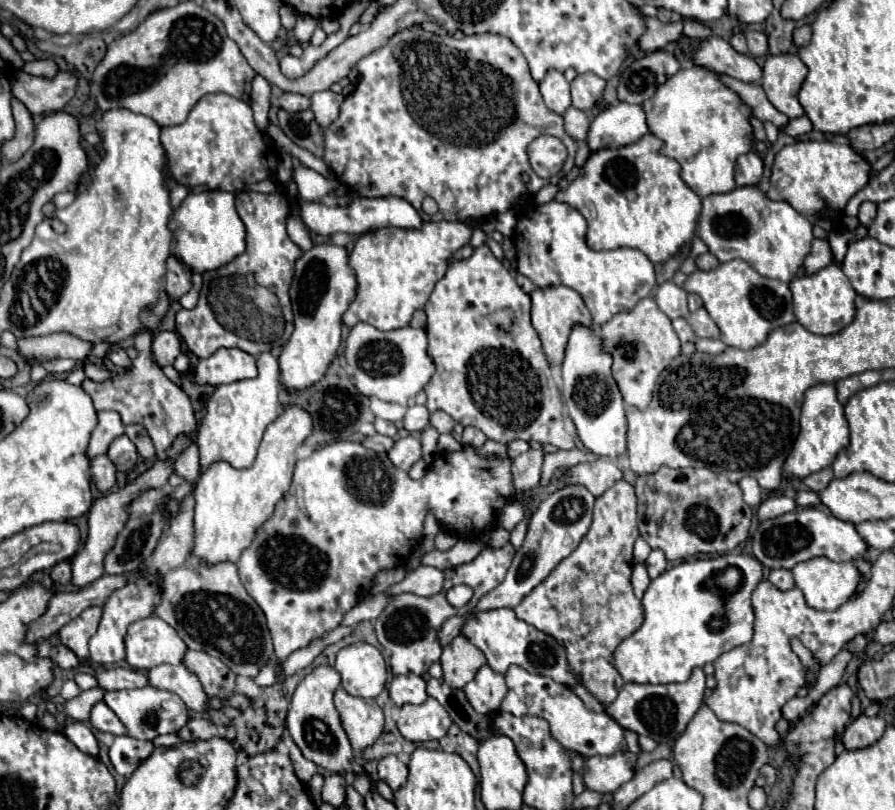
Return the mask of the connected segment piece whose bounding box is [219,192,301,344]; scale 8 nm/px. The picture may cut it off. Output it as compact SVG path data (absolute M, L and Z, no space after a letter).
M239 192L235 196L235 206L237 214L243 220L247 228L247 248L243 254L239 254L235 260L229 264L221 266L219 276L231 276L231 274L253 274L255 282L261 286L275 286L277 288L277 298L287 322L285 334L281 338L281 344L285 344L293 332L293 314L291 314L291 300L289 300L289 284L293 278L293 264L301 256L301 248L295 246L285 230L285 222L289 216L289 202L285 194L275 192L275 194L261 194L261 192Z

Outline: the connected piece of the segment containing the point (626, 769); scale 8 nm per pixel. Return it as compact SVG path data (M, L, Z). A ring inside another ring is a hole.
M631 752L585 758L583 784L587 790L613 794L621 784L633 778L633 762L635 762L635 754Z

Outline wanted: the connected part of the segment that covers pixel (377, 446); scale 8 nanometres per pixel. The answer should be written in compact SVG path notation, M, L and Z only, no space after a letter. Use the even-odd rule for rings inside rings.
M375 434L375 436L367 436L367 438L363 438L361 444L367 446L369 450L375 450L375 452L387 452L387 450L391 450L391 446L393 446L393 438Z

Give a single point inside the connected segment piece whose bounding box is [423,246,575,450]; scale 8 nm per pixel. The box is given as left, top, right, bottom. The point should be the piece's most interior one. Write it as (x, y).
(502, 385)

